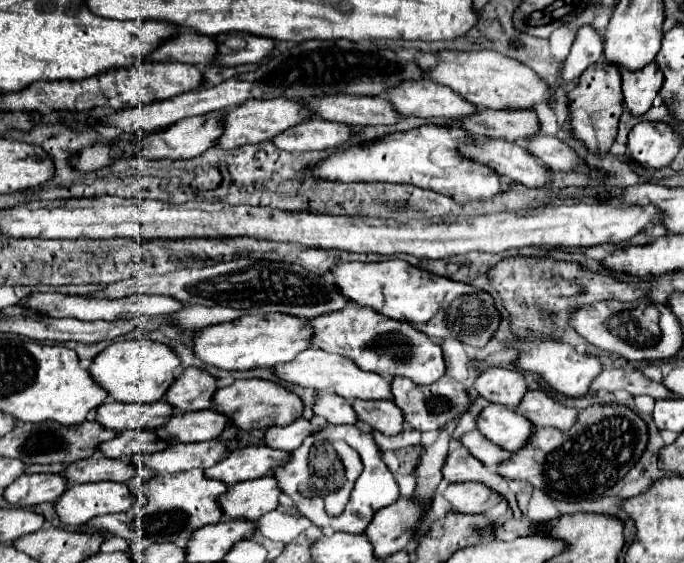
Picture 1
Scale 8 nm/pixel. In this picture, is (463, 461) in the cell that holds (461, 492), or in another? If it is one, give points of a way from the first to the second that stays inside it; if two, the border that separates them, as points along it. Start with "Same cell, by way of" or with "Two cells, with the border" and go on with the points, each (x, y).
Two cells, with the border (450, 483), (477, 481), (484, 483), (484, 485), (499, 493), (503, 498)

